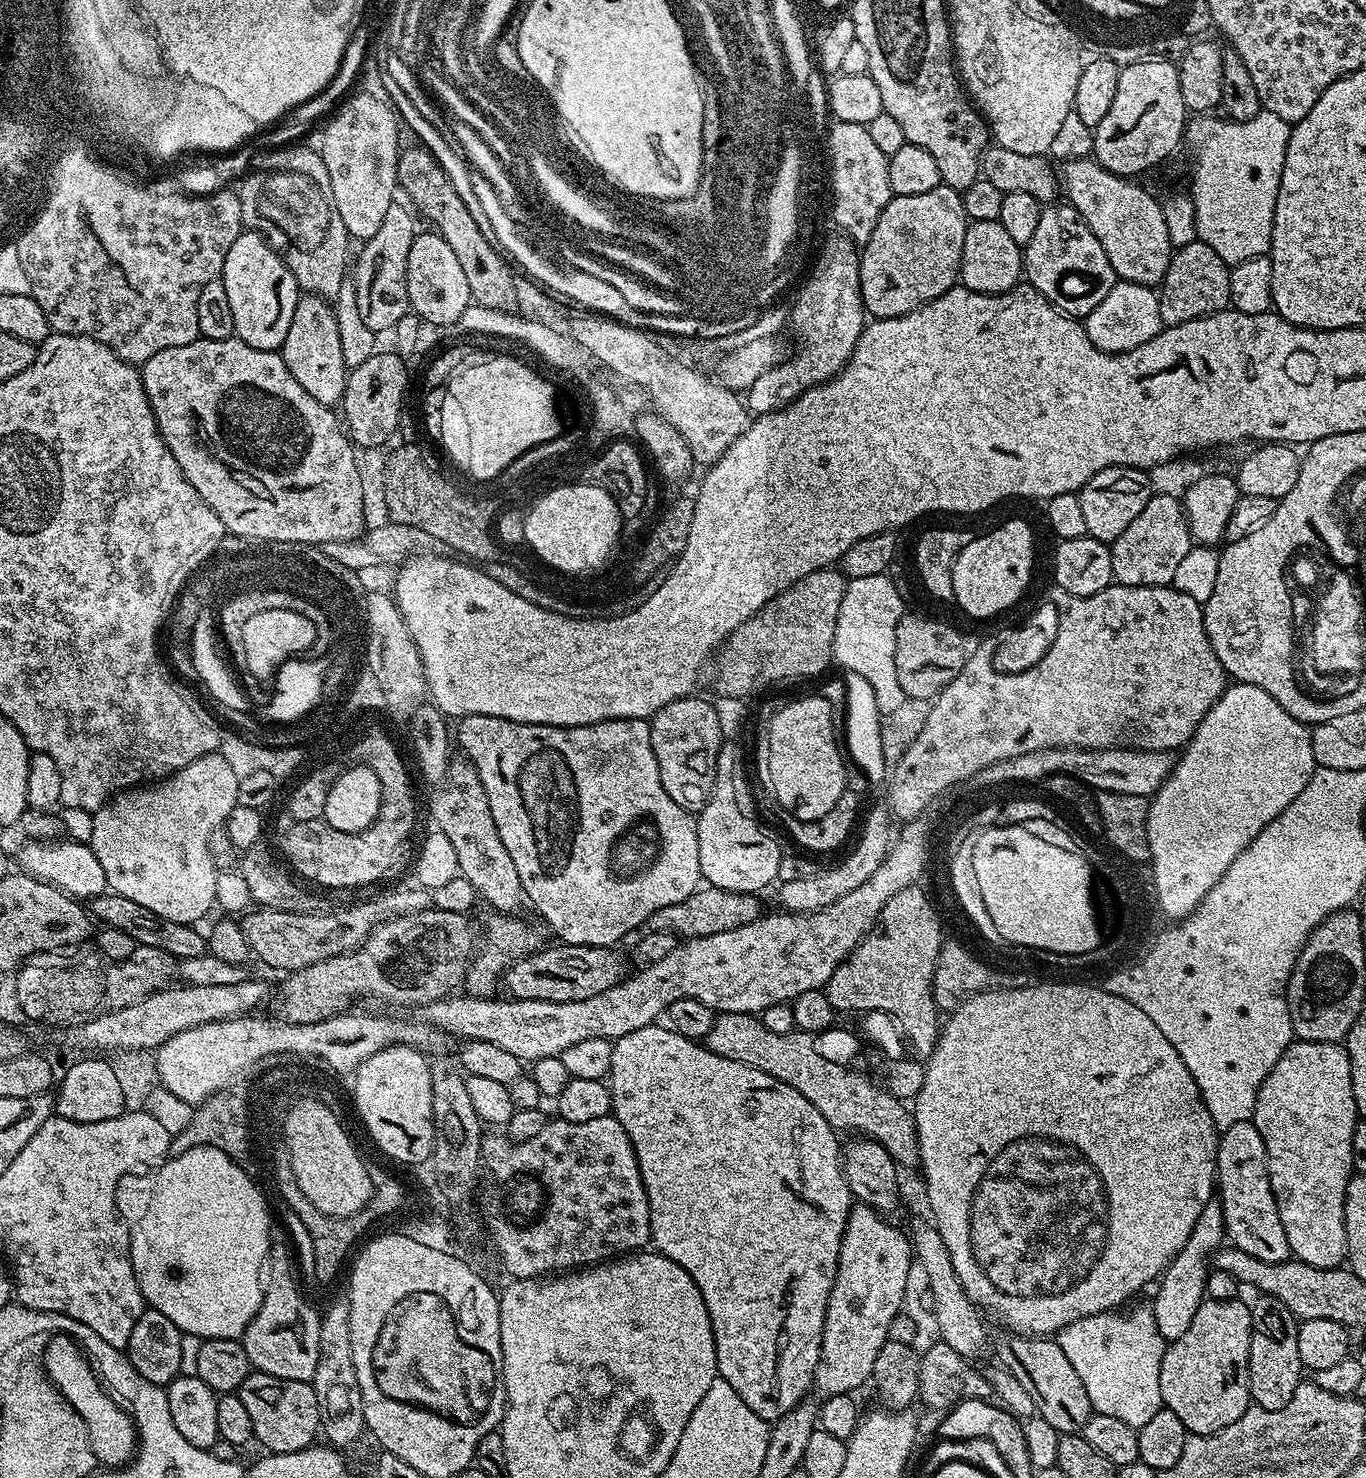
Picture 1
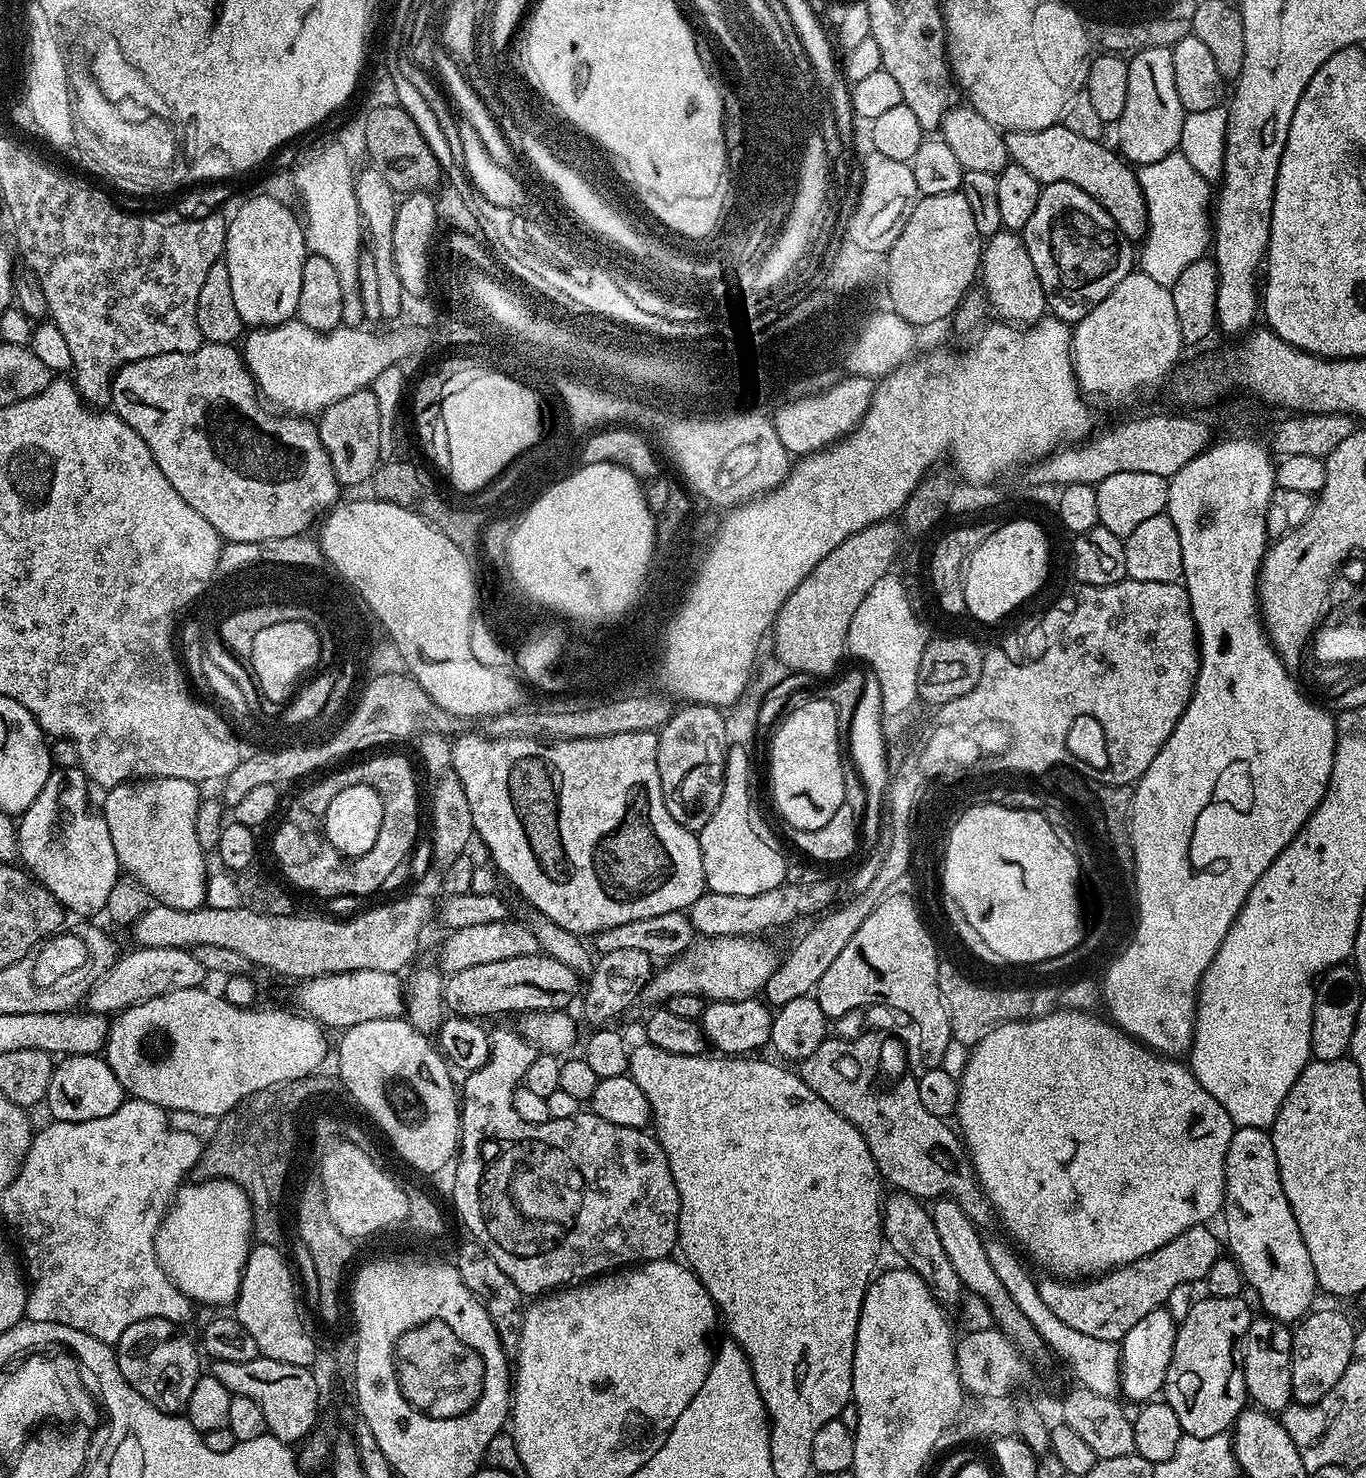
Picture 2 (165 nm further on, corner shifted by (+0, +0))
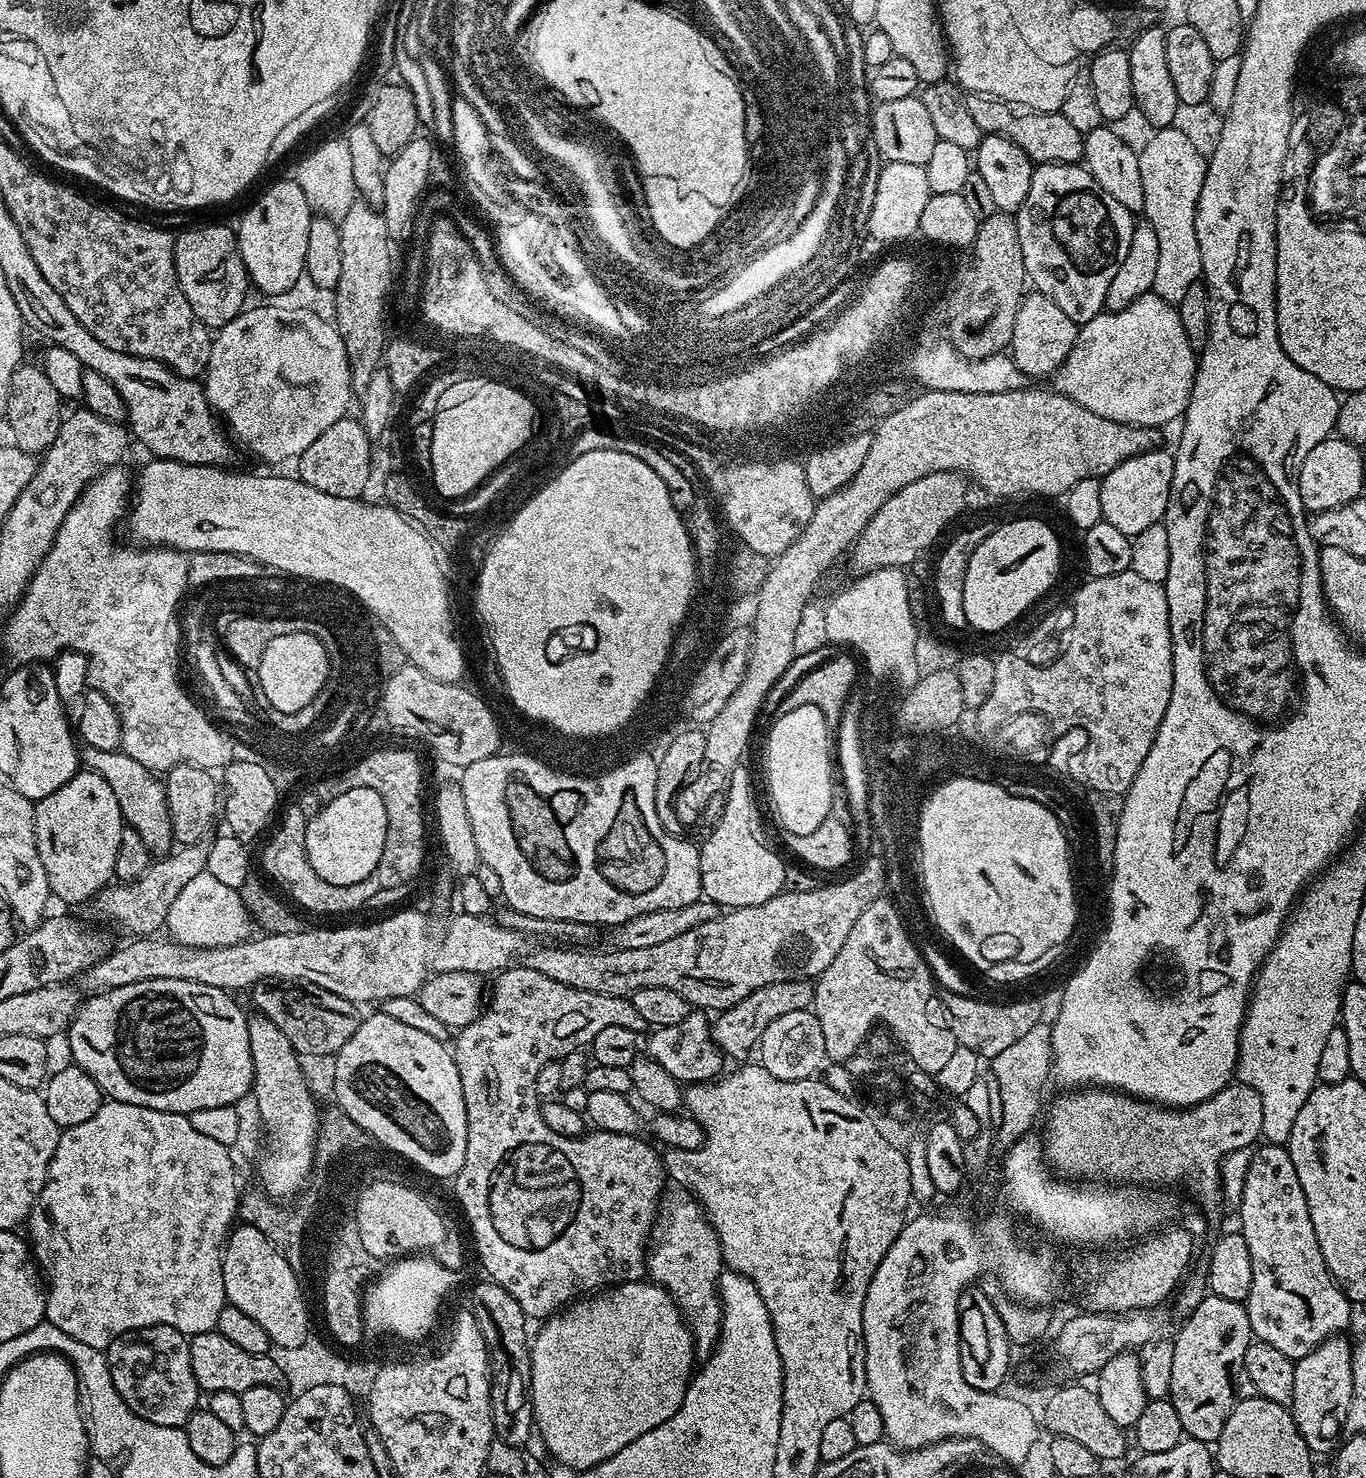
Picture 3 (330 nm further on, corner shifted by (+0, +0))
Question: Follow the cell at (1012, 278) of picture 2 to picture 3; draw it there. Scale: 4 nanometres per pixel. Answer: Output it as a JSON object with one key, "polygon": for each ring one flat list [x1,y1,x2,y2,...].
{"polygon":[[1035,290,1025,295,1014,319,1014,330,1010,345,1010,355,1018,369,1029,378,1035,376,1051,377,1056,369,1064,363,1076,341,1078,326,1050,298]]}

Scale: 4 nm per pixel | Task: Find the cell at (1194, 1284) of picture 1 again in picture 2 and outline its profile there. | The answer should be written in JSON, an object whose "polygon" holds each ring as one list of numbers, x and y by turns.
{"polygon":[[1167,1307,1150,1310,1150,1314,1146,1314,1146,1318,1138,1318,1138,1323,1130,1329,1130,1334,1119,1341,1120,1392,1125,1401,1148,1402,1164,1391,1166,1370,1170,1370,1178,1327,1177,1317,1172,1317,1168,1311]]}

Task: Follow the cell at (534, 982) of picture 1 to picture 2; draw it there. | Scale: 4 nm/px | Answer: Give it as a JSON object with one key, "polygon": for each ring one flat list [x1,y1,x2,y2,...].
{"polygon":[[537,954,526,958,506,958,502,962,485,962,482,966,469,966,466,970,451,973,444,982,444,1007,449,1013,457,1016,485,1018,484,1016,500,1016,503,1012,554,1012,567,1009,572,995,582,988,581,977,577,976,570,966,562,966,554,958]]}

